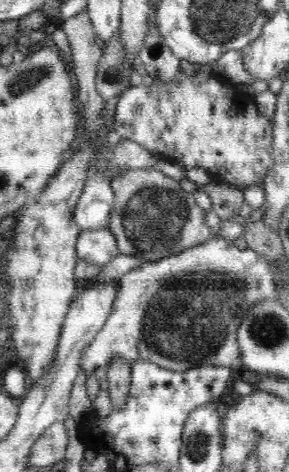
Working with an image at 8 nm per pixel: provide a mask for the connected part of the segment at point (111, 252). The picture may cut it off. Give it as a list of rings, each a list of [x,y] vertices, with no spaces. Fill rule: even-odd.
[[[88,229],[82,231],[78,241],[76,241],[76,258],[84,261],[104,266],[118,255],[116,238],[110,229]]]

